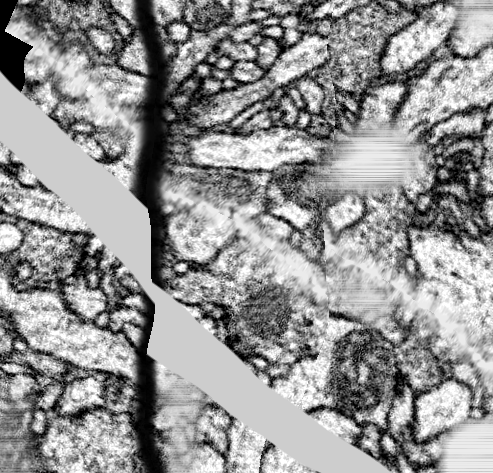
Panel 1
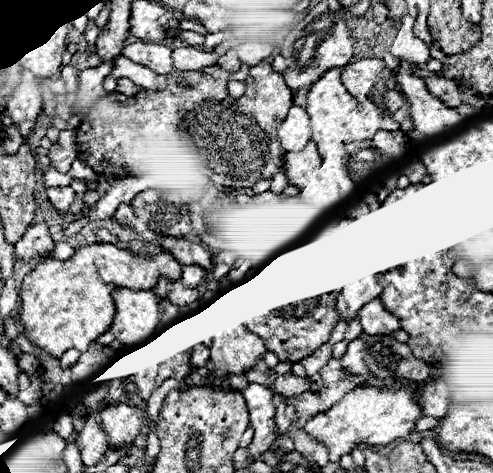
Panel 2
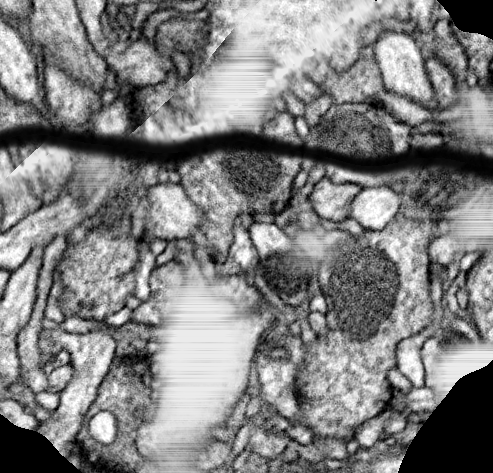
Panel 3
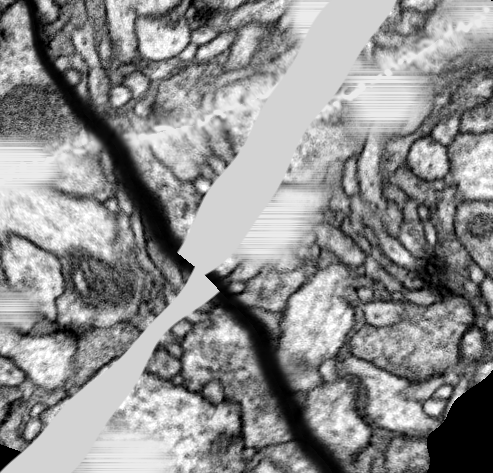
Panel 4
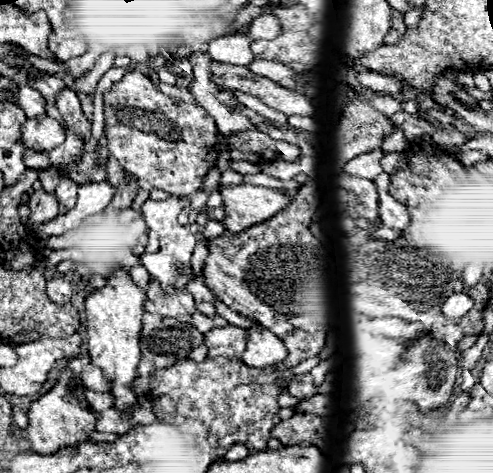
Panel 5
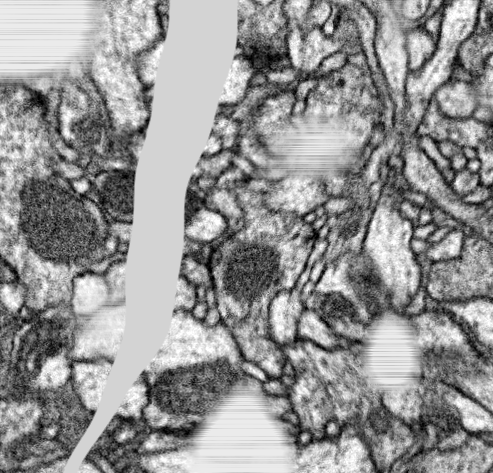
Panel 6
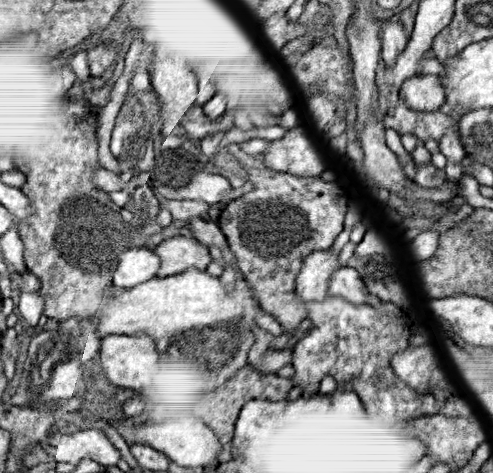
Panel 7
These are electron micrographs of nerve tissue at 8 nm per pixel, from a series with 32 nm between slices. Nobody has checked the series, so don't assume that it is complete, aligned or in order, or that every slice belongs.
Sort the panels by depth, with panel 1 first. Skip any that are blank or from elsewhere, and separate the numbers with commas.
1, 3, 6, 7, 2, 4, 5

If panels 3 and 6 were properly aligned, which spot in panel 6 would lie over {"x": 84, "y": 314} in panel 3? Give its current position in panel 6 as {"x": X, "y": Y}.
{"x": 334, "y": 75}

